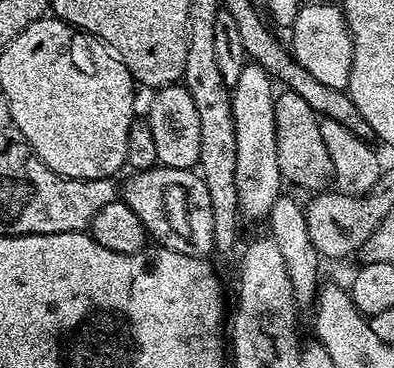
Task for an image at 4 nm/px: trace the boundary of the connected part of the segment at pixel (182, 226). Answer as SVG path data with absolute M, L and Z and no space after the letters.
M158 164L152 170L139 170L129 176L125 190L123 186L123 201L139 220L143 220L146 235L152 241L154 238L158 247L196 258L214 253L215 220L211 220L211 196L200 173Z

